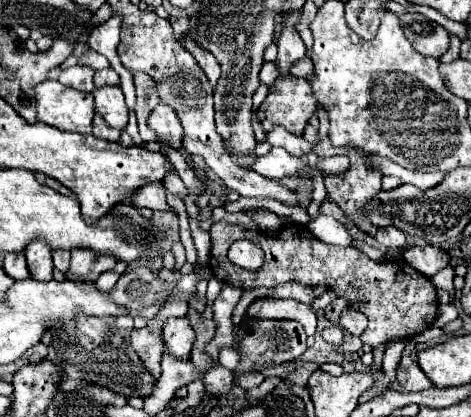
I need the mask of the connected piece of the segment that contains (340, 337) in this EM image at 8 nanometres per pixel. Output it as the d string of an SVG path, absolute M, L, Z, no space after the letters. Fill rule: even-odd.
M338 325L328 327L328 329L324 329L322 337L324 337L324 341L328 341L332 345L342 345L342 341L344 341L344 329L338 327Z

